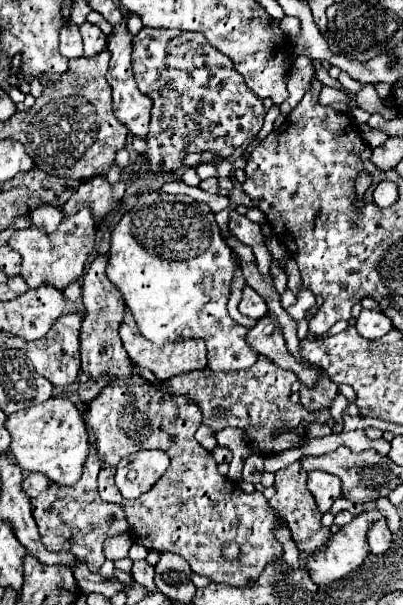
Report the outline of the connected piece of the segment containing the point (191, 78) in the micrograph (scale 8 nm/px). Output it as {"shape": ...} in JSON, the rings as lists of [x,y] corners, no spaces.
{"shape":[[[142,27],[140,33],[134,37],[132,45],[132,73],[136,85],[154,101],[154,107],[150,119],[150,133],[146,135],[148,147],[134,161],[140,165],[140,173],[130,173],[130,181],[142,179],[150,173],[174,173],[182,167],[182,159],[188,153],[196,151],[210,151],[218,157],[230,157],[236,153],[236,149],[244,147],[246,141],[254,139],[256,133],[262,129],[266,115],[262,101],[246,87],[240,73],[236,73],[232,61],[216,47],[212,47],[202,33]]]}

